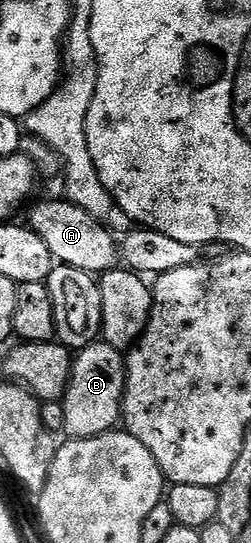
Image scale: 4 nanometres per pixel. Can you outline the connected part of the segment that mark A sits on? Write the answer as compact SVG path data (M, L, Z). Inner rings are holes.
M48 199L45 203L33 202L32 212L26 219L27 226L38 233L42 241L46 241L46 249L50 249L57 264L93 273L113 270L117 266L116 255L118 259L117 236L101 220L90 217L86 209L61 199Z

